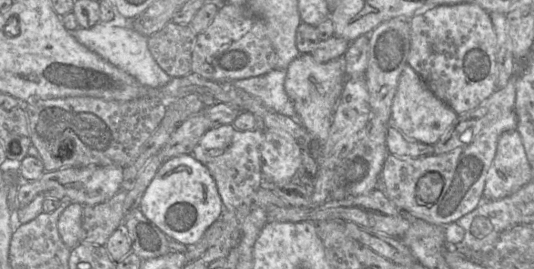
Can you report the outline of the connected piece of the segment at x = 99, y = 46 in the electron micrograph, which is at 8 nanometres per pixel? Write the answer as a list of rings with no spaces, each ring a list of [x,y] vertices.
[[[119,17],[106,23],[98,22],[90,28],[71,29],[68,33],[106,61],[133,76],[144,87],[158,88],[167,84],[171,77],[152,57],[147,45],[148,36],[133,30],[128,23],[129,20],[132,19]]]

